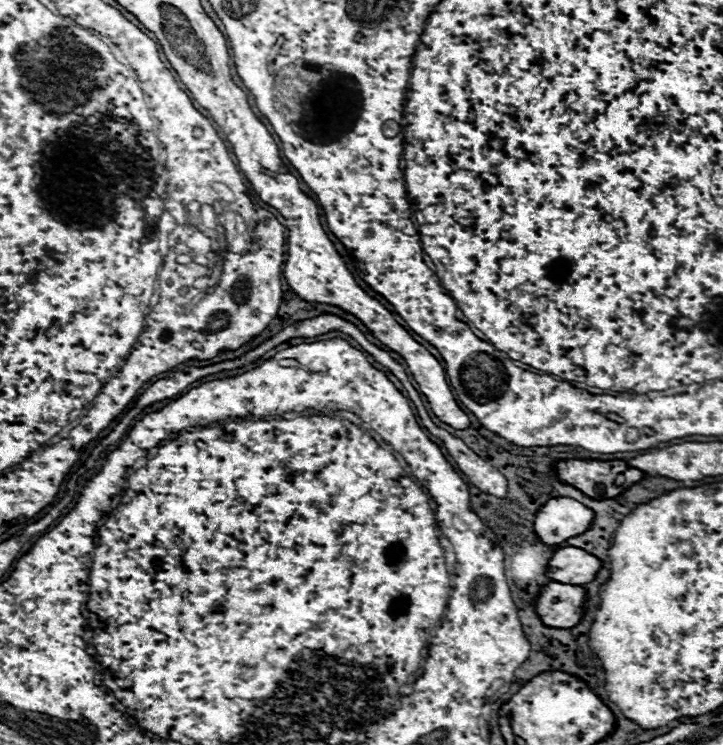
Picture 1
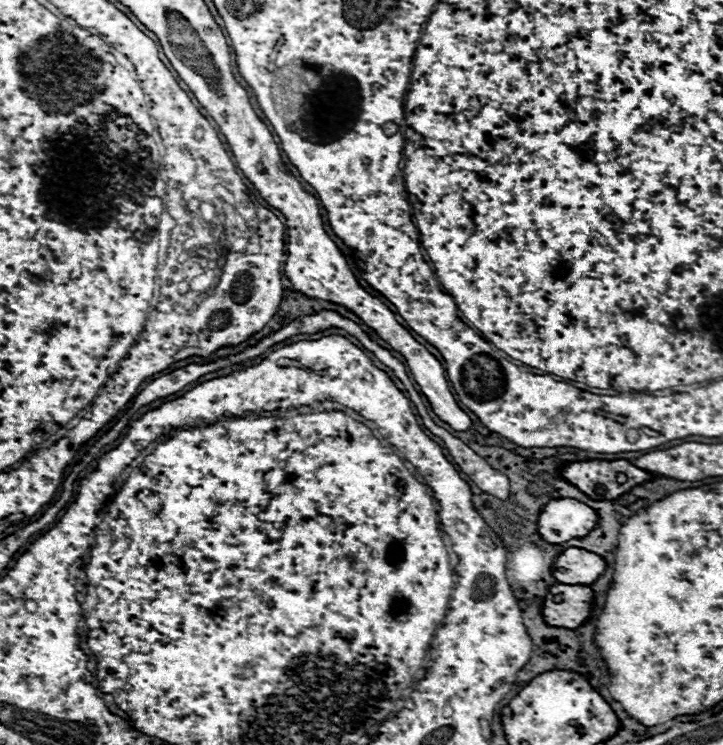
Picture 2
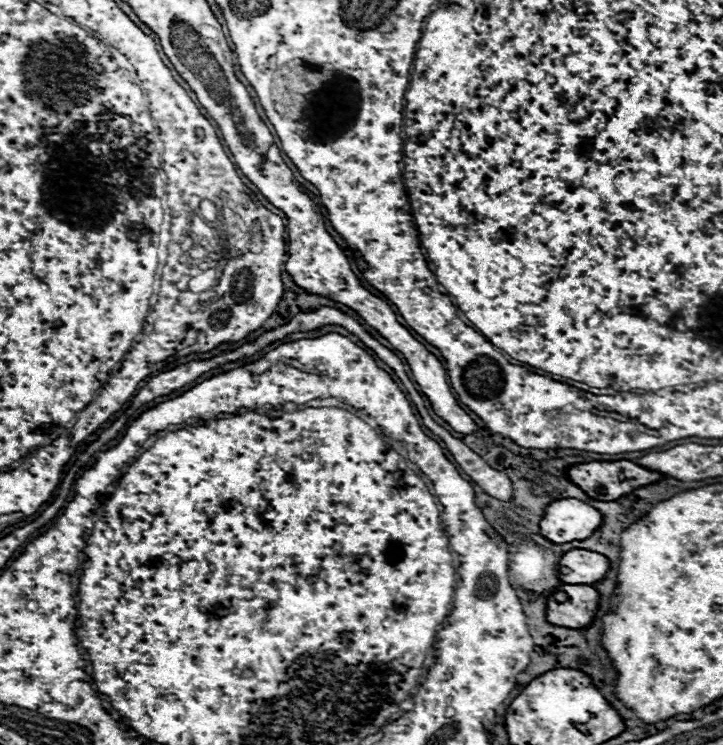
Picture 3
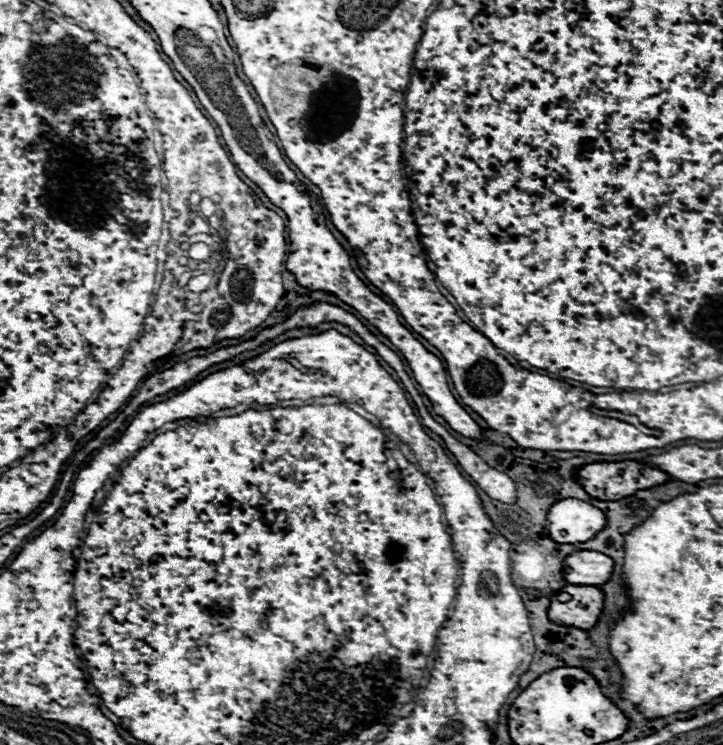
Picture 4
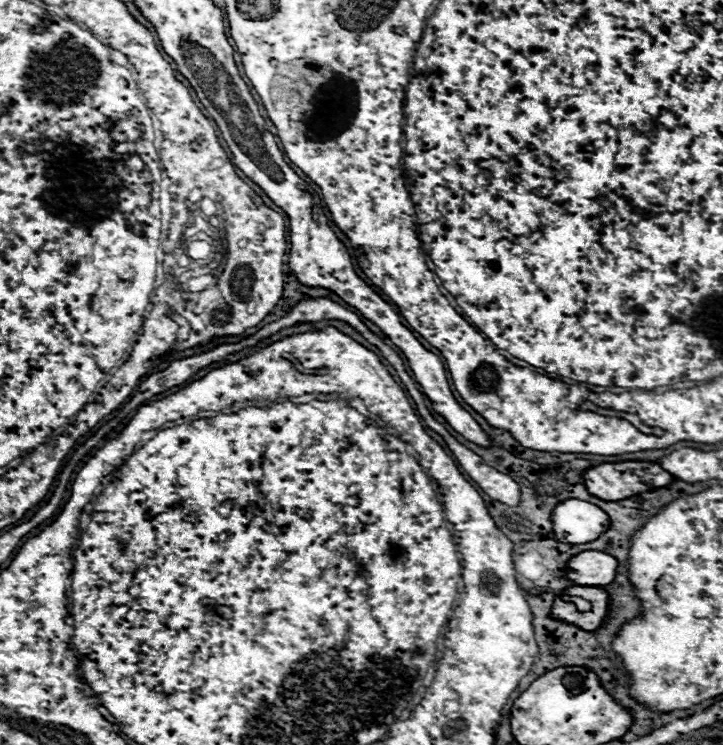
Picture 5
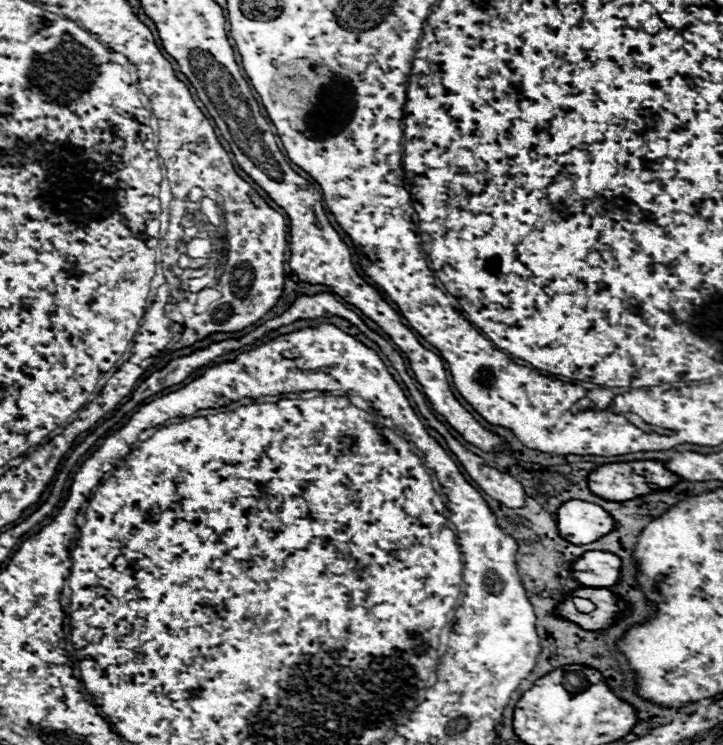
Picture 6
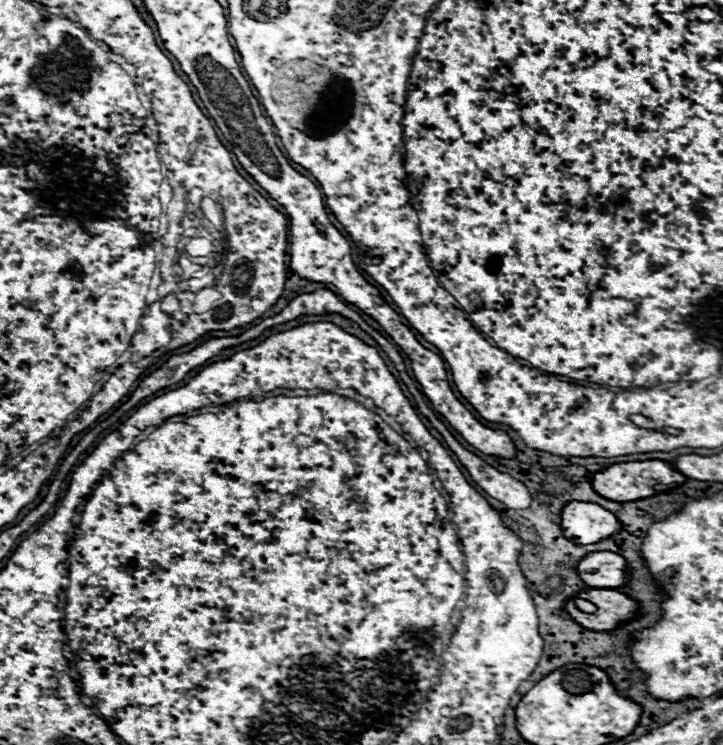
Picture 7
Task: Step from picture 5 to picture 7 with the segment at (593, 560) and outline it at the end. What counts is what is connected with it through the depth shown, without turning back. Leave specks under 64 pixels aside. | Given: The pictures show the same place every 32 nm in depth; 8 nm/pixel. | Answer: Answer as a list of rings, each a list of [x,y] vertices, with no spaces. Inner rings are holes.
[[[592,552],[578,564],[578,574],[594,588],[622,588],[628,584],[626,560],[614,552]]]

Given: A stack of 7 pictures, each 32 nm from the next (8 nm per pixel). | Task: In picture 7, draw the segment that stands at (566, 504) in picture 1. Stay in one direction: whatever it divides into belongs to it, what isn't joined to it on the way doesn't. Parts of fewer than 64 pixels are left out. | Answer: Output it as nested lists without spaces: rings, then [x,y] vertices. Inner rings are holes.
[[[570,502],[562,510],[564,536],[578,544],[596,544],[622,530],[620,520],[606,508],[588,502]]]

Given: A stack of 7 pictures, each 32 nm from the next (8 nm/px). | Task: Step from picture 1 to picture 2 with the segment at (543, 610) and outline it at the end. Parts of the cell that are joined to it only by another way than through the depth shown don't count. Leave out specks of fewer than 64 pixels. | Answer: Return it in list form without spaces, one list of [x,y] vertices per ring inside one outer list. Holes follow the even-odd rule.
[[[554,584],[544,598],[542,614],[550,626],[578,628],[592,612],[594,590],[588,586]]]

